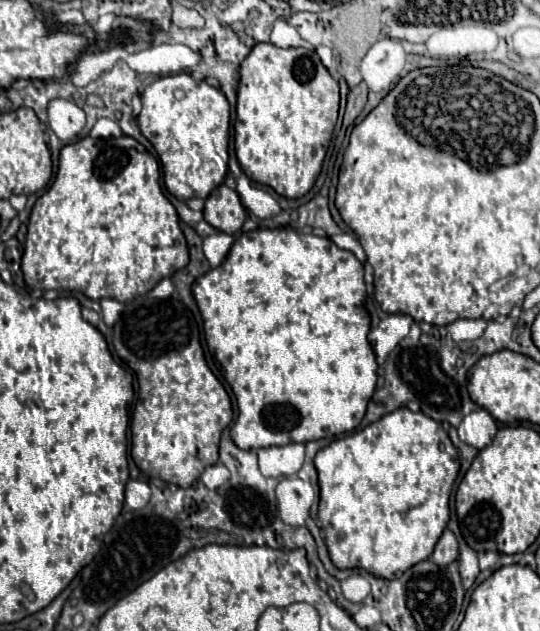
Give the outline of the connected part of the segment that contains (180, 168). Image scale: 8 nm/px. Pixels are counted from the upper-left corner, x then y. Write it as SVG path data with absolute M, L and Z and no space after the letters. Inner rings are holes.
M191 74L161 76L149 84L141 94L141 112L137 116L141 134L153 144L163 166L163 180L167 190L179 198L189 200L191 196L207 198L227 176L227 142L229 142L229 102L225 94L205 80L197 82Z

